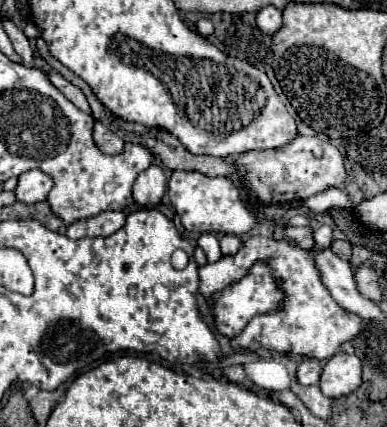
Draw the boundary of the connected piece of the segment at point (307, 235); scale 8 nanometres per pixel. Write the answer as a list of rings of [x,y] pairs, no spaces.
[[[285,225],[285,235],[289,237],[289,241],[293,241],[295,245],[299,245],[303,251],[313,251],[313,249],[315,249],[313,229],[311,229],[309,225],[305,225],[305,227]]]

